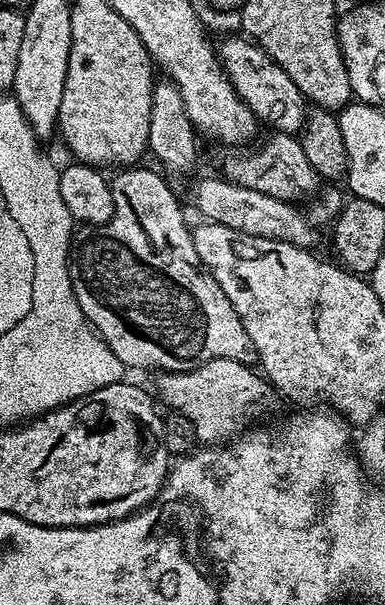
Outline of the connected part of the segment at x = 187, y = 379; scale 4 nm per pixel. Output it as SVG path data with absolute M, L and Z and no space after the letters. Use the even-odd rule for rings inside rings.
M210 358L204 364L200 364L196 368L192 368L191 370L185 370L184 372L162 372L157 375L158 378L158 394L157 397L160 399L162 397L161 405L163 407L171 406L172 409L175 410L178 414L183 414L184 417L190 421L190 426L194 429L194 434L199 438L199 443L202 444L225 444L231 440L237 439L238 435L243 433L251 425L249 423L253 420L253 418L258 418L262 413L265 412L266 409L269 408L270 405L273 404L274 398L276 399L275 391L272 389L269 382L266 381L265 377L261 373L255 372L253 374L251 367L244 362L237 362L236 360L228 360L227 358Z

